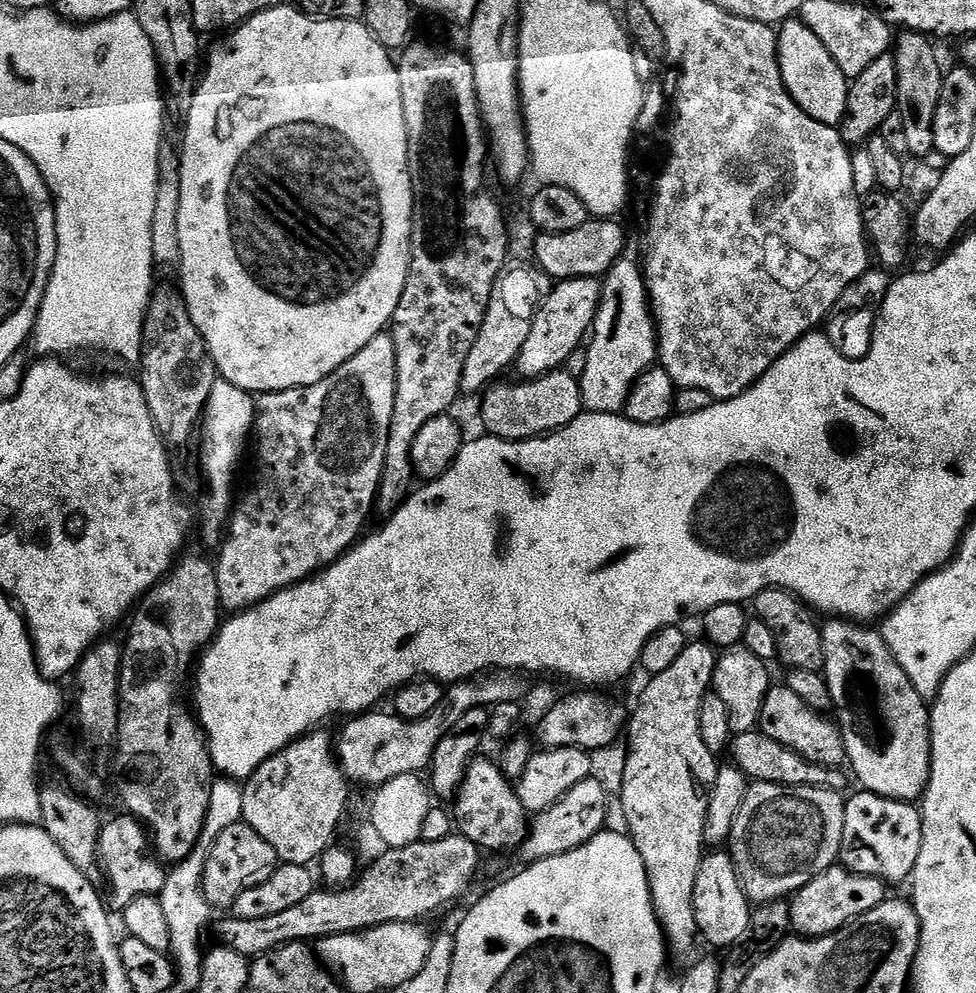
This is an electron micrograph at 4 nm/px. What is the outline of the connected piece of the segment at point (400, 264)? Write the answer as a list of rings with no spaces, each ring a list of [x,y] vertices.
[[[282,2],[270,10],[262,10],[254,14],[249,20],[245,20],[235,30],[229,31],[223,37],[224,41],[213,50],[207,53],[206,67],[203,69],[200,84],[194,94],[194,102],[186,114],[188,126],[182,135],[182,151],[180,154],[180,177],[182,178],[182,202],[178,206],[178,238],[180,239],[180,271],[179,291],[184,294],[184,301],[190,310],[190,318],[194,326],[202,334],[206,342],[208,352],[216,364],[217,373],[226,381],[242,390],[253,394],[263,394],[266,392],[281,392],[291,388],[301,388],[302,386],[314,386],[314,382],[322,382],[338,366],[342,366],[366,342],[370,342],[374,337],[381,335],[391,325],[392,315],[398,310],[398,302],[402,298],[402,290],[406,286],[406,278],[410,270],[412,261],[412,211],[416,205],[416,199],[412,193],[412,176],[408,172],[408,131],[406,130],[406,114],[402,110],[402,82],[398,78],[398,64],[394,59],[393,53],[387,48],[383,48],[374,38],[374,34],[359,20],[315,20],[313,16],[308,16],[300,11],[295,3]]]

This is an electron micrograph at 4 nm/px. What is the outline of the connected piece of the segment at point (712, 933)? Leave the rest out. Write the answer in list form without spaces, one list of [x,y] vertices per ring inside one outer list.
[[[724,850],[709,851],[698,866],[698,878],[694,881],[694,918],[703,943],[705,940],[712,948],[731,949],[732,945],[749,935],[753,911],[731,855]]]

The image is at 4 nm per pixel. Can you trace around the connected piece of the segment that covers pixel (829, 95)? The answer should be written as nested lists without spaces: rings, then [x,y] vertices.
[[[799,18],[779,25],[776,53],[780,59],[780,73],[786,90],[798,107],[818,122],[839,126],[846,114],[850,80],[842,74],[842,70],[838,70],[838,64],[834,62],[826,46],[822,46],[818,36],[810,30],[810,26],[806,26]]]

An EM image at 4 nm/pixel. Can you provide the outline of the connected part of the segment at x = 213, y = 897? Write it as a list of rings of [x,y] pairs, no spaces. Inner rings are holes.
[[[243,822],[235,824],[218,837],[218,842],[214,842],[214,850],[210,850],[210,858],[206,858],[202,890],[213,909],[231,909],[238,902],[238,894],[250,890],[250,886],[258,886],[258,882],[266,882],[266,878],[270,878],[281,863],[274,846],[270,846],[258,830]]]

